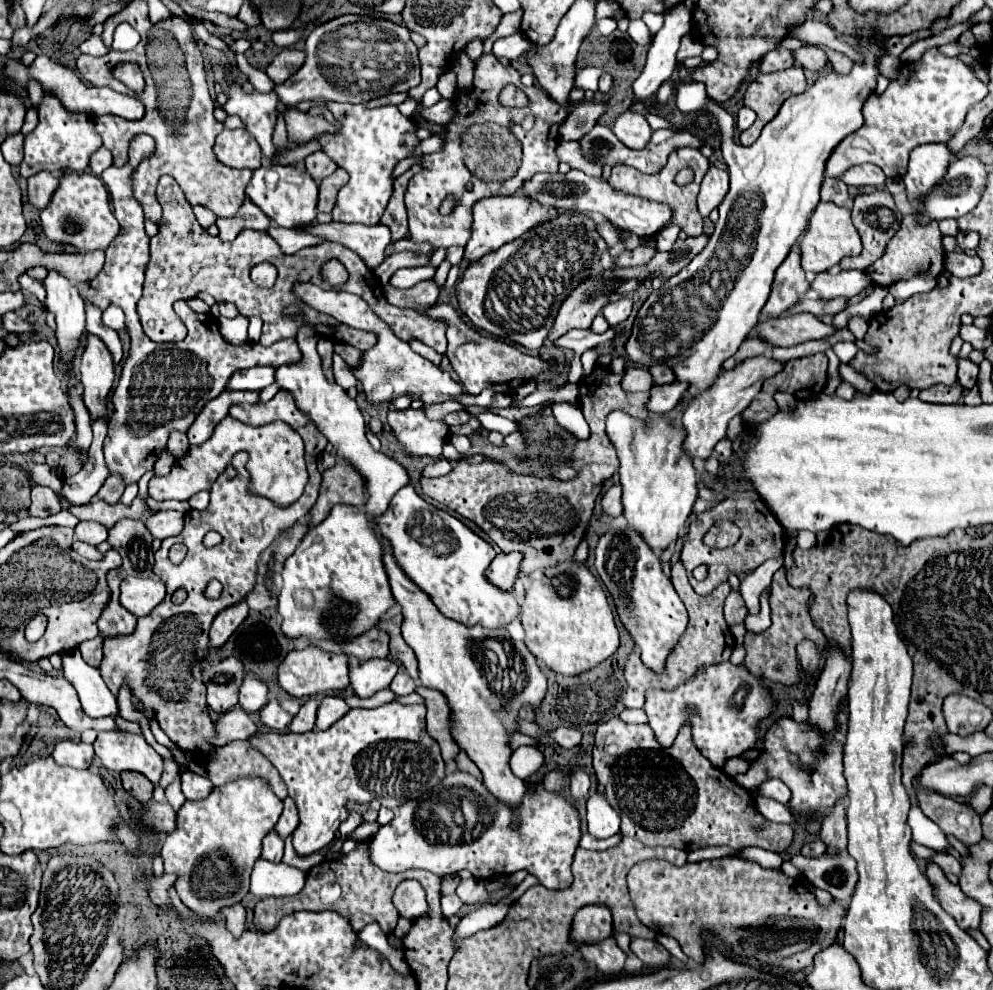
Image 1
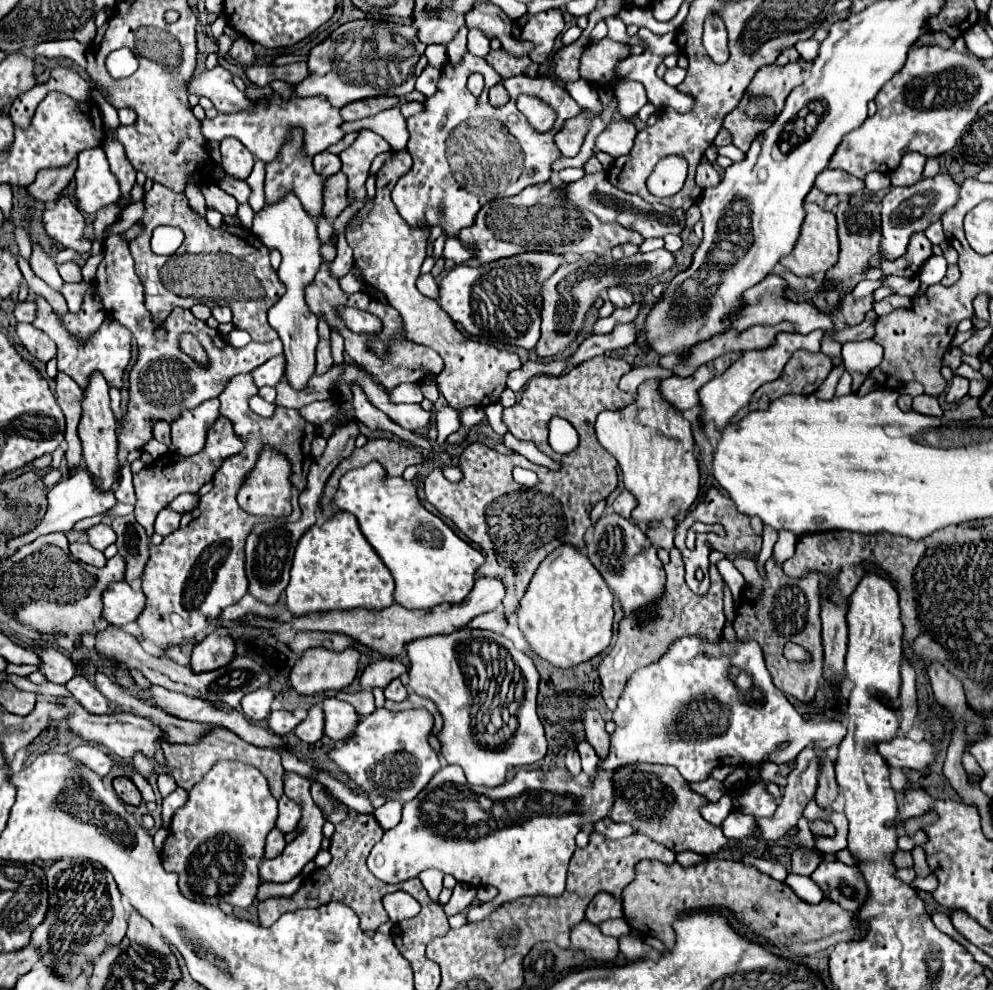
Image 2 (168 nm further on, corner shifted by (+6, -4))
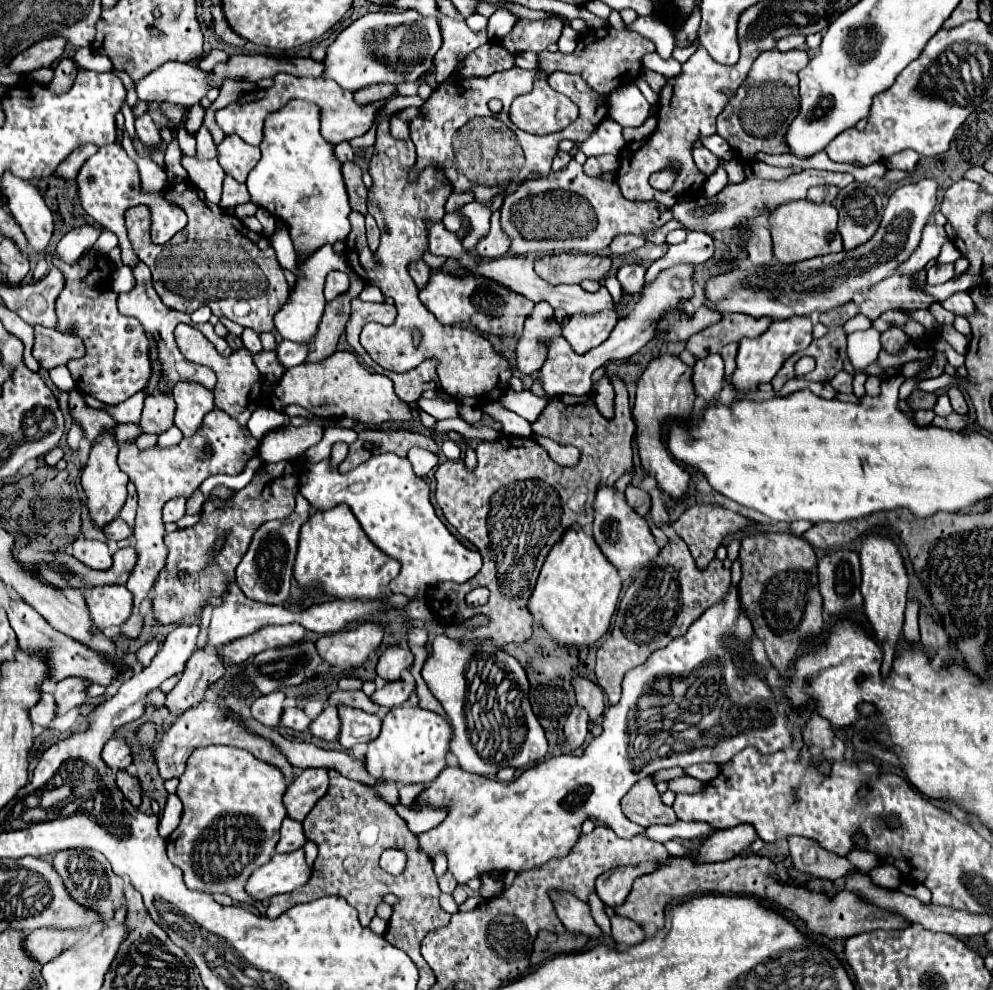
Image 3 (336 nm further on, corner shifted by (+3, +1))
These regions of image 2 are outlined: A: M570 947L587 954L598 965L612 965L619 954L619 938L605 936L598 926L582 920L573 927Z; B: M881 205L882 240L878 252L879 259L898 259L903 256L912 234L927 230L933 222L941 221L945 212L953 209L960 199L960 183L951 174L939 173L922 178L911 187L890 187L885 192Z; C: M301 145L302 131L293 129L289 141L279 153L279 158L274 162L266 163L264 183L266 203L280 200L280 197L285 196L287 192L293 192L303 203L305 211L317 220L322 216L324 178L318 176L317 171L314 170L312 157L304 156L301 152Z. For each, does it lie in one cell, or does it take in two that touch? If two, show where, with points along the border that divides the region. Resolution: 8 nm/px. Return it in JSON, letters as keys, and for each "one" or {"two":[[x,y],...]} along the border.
{"A":"one","B":"one","C":"one"}

